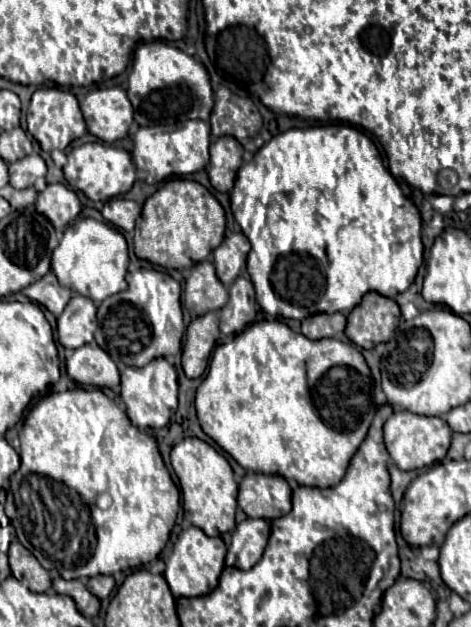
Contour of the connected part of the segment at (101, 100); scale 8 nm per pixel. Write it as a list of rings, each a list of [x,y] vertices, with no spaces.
[[[121,87],[89,91],[81,103],[81,111],[87,129],[105,143],[127,137],[127,129],[133,123],[133,107]]]

